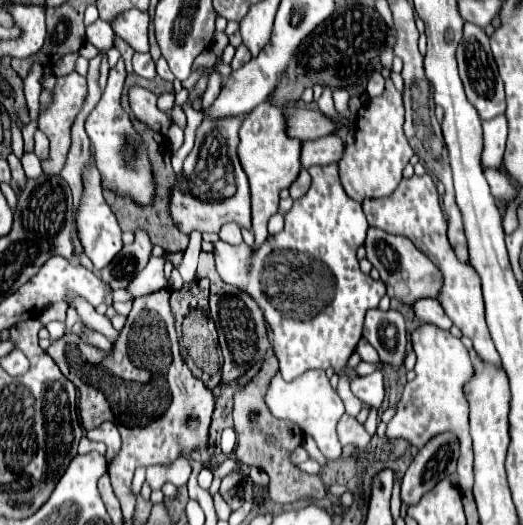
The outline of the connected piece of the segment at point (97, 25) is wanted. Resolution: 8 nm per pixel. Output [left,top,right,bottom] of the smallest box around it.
[87,20,115,50]

